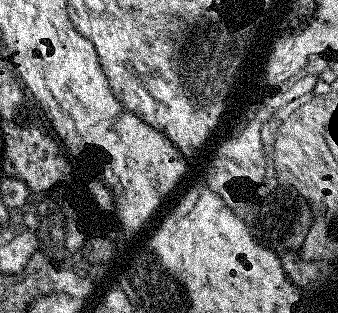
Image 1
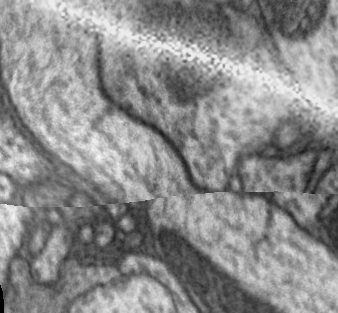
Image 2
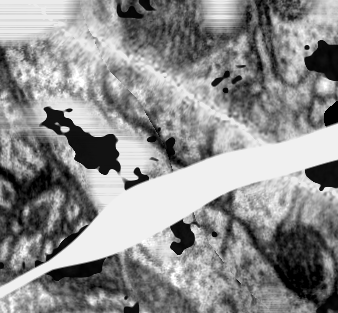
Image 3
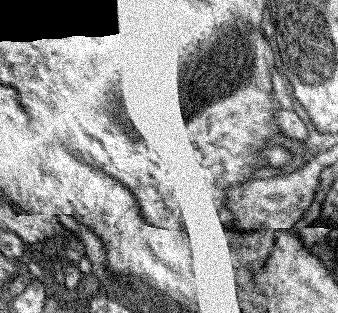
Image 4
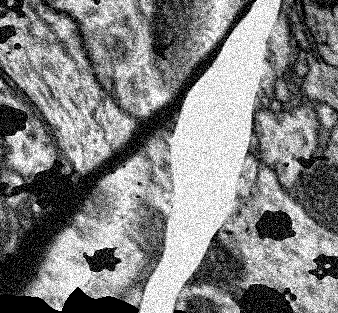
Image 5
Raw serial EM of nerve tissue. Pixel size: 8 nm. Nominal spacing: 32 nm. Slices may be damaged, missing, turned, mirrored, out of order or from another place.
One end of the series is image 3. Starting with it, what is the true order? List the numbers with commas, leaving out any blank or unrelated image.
3, 5, 2, 1, 4

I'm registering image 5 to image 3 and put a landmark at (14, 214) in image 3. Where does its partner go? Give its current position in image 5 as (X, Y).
(23, 207)

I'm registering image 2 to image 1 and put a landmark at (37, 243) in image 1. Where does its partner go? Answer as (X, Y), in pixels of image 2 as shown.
(68, 245)

